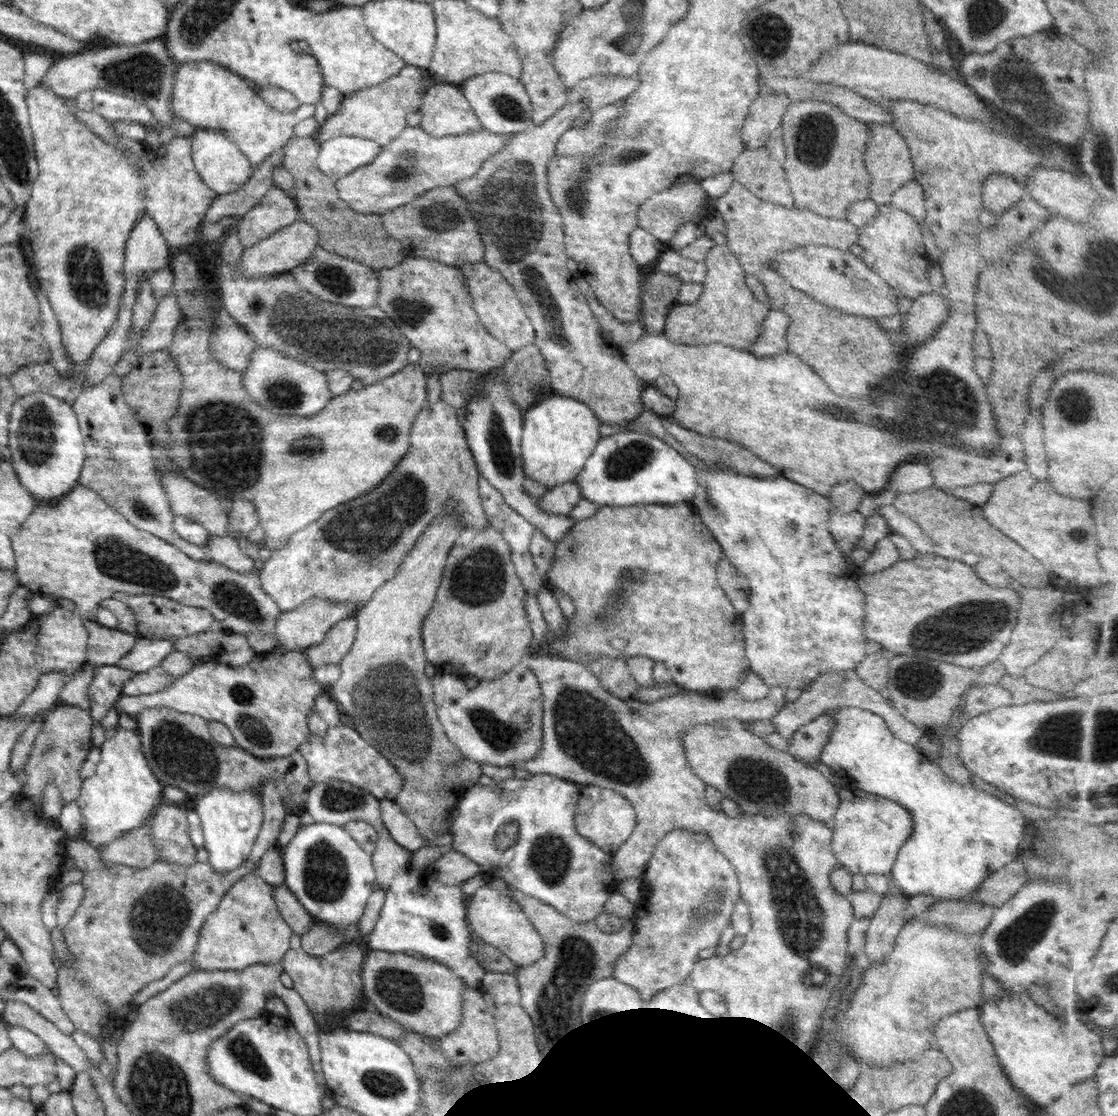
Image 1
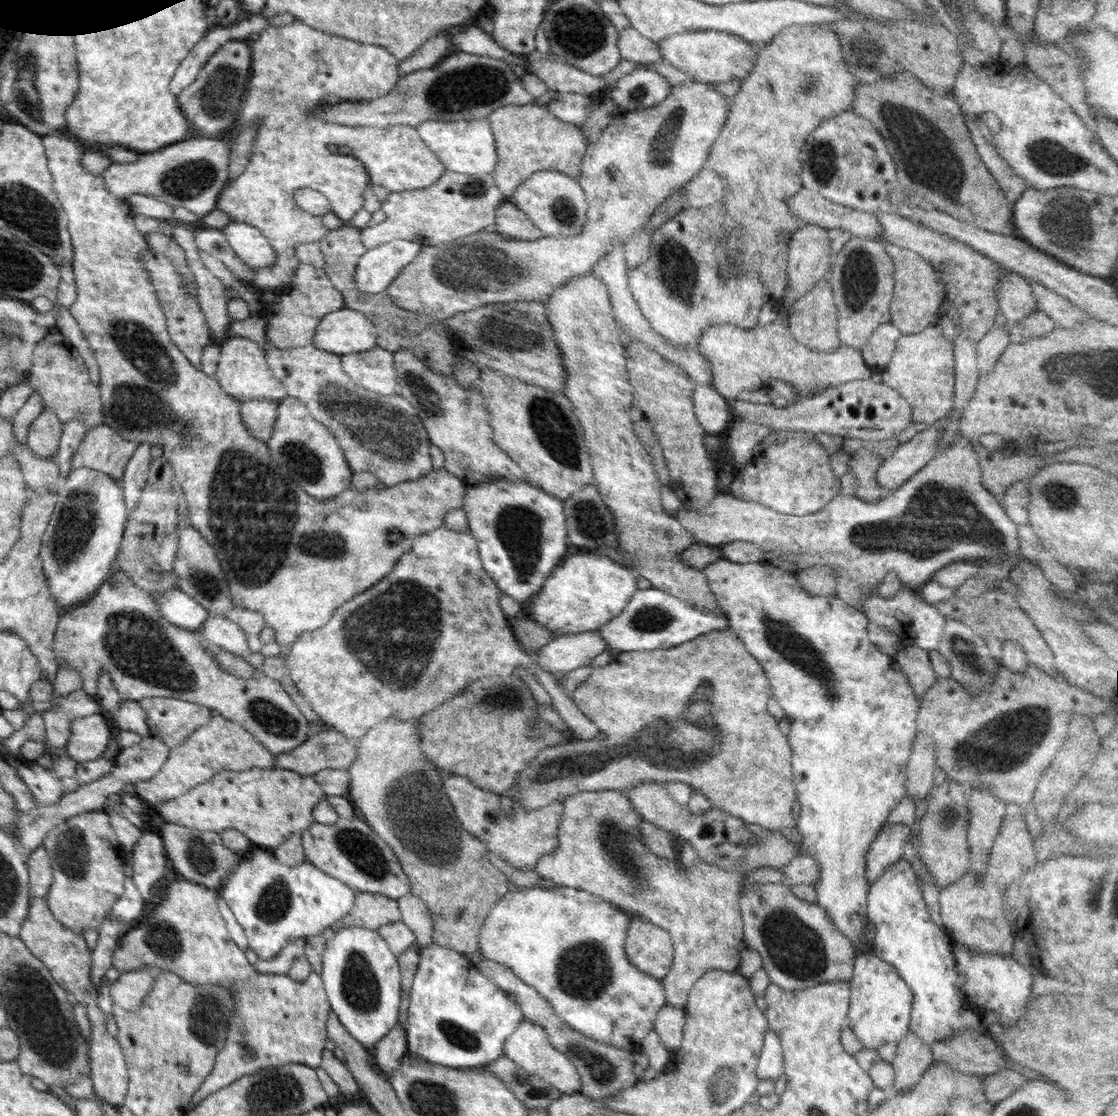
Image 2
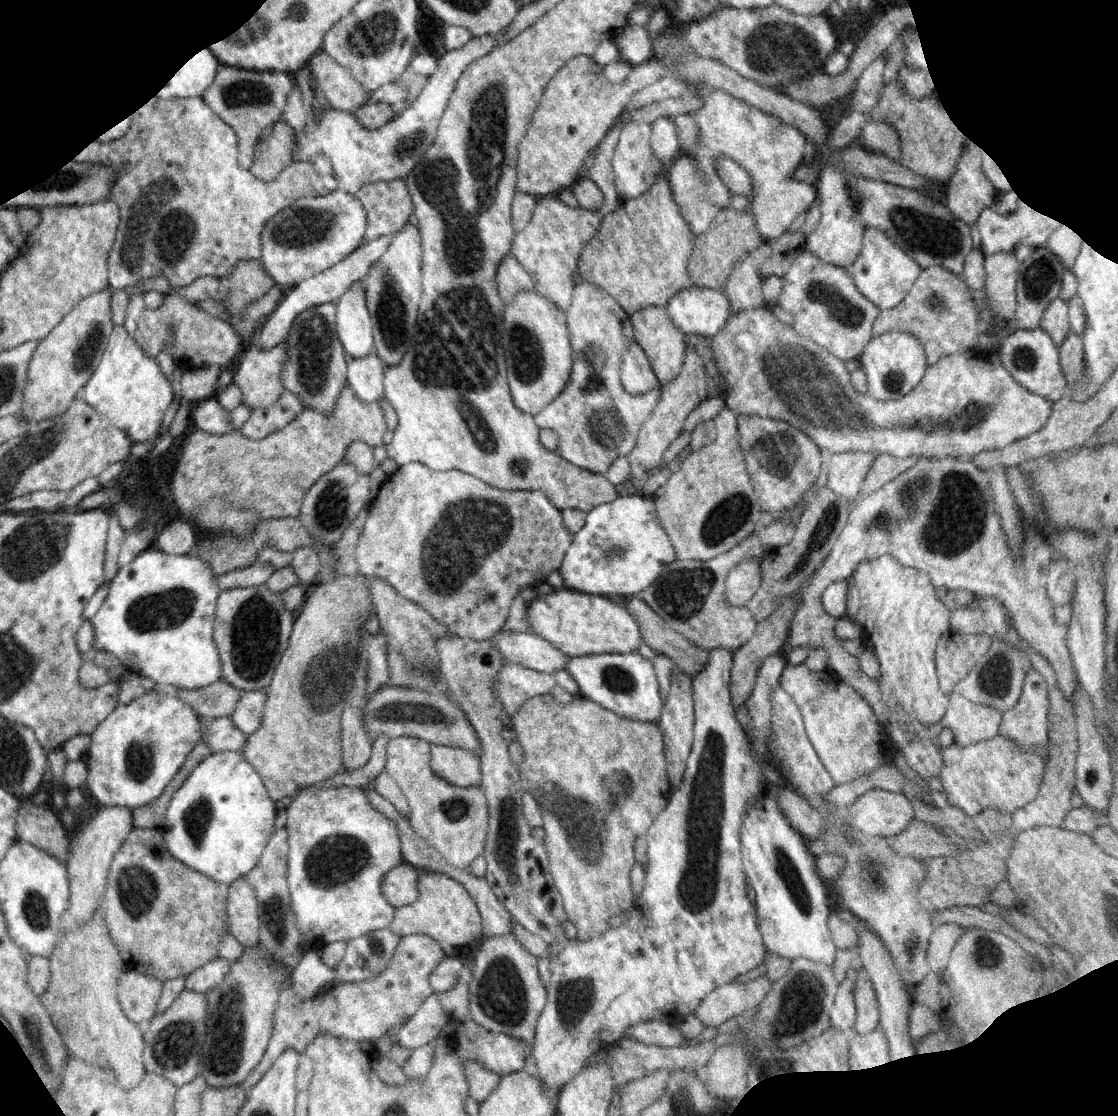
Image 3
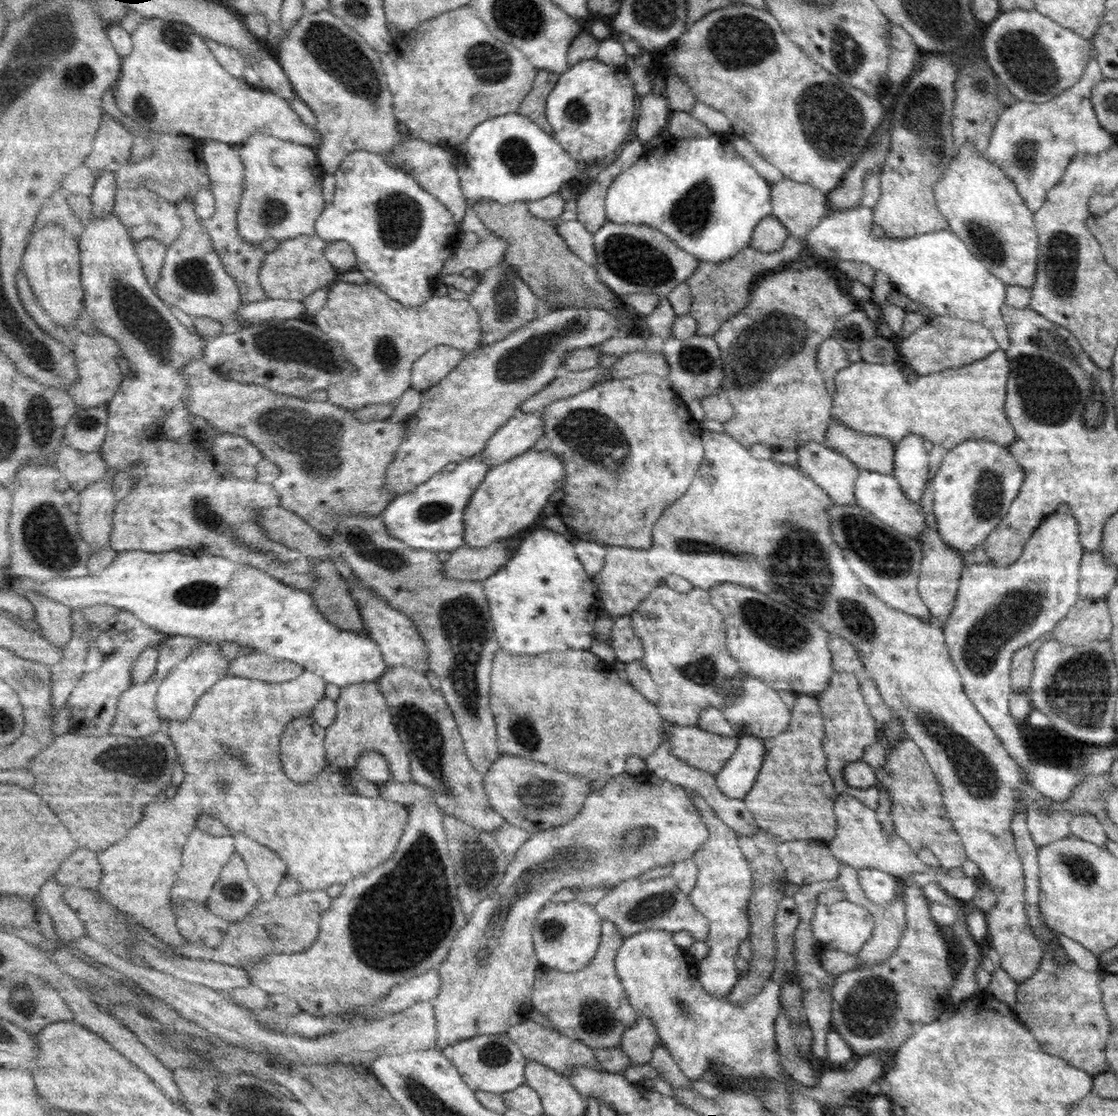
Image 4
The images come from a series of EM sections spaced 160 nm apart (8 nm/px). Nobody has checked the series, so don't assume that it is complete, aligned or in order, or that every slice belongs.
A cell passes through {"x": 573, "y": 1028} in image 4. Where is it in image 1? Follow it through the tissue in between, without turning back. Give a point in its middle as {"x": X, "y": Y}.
{"x": 468, "y": 43}

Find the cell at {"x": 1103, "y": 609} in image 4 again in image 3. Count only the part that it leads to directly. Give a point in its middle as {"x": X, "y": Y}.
{"x": 339, "y": 87}

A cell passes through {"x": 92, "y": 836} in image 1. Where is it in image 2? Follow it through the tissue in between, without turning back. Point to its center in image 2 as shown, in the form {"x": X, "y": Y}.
{"x": 150, "y": 864}

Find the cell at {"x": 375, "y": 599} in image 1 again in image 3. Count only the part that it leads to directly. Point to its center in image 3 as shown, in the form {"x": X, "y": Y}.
{"x": 296, "y": 747}

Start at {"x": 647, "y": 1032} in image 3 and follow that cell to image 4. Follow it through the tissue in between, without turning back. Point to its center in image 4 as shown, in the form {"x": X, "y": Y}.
{"x": 85, "y": 431}

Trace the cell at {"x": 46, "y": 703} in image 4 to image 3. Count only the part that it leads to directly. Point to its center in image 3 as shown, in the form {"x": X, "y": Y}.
{"x": 945, "y": 936}

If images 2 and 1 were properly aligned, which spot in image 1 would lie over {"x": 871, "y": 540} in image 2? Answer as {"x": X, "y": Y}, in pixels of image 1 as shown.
{"x": 838, "y": 422}

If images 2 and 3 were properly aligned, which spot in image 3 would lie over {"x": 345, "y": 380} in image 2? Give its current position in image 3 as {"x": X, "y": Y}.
{"x": 612, "y": 357}

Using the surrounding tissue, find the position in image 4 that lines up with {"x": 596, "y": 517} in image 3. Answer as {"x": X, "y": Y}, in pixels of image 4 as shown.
{"x": 590, "y": 591}

